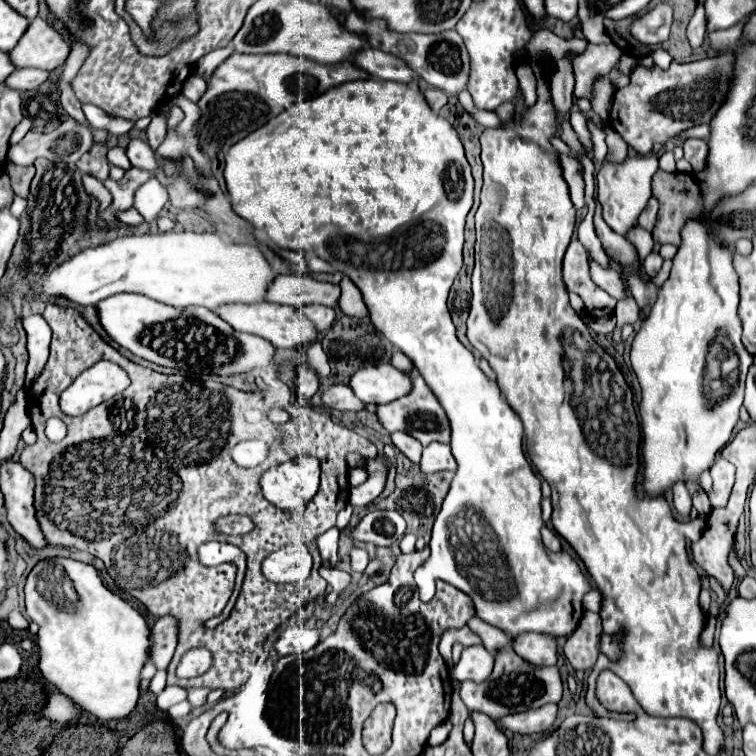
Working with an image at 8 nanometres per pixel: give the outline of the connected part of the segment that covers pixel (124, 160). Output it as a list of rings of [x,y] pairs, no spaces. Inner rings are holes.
[[[112,147],[108,151],[108,161],[114,163],[114,165],[118,165],[118,167],[122,167],[122,169],[130,169],[132,167],[130,161],[128,161],[128,157],[126,157],[126,151],[120,149],[120,147]]]

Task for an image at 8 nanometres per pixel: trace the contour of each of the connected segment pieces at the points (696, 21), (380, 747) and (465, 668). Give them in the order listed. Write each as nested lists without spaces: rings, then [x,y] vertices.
[[[698,3],[696,13],[694,13],[694,17],[690,19],[690,25],[688,25],[688,29],[686,29],[686,35],[688,35],[688,41],[690,41],[690,45],[692,45],[692,47],[702,45],[704,35],[706,35],[706,23],[704,5],[702,5],[702,3]]]
[[[382,703],[364,721],[362,743],[370,755],[380,755],[390,747],[394,717],[396,717],[396,707],[392,703]]]
[[[472,645],[464,647],[460,661],[452,667],[452,677],[458,681],[472,679],[476,683],[482,683],[490,673],[494,665],[494,655],[484,649],[484,645]]]

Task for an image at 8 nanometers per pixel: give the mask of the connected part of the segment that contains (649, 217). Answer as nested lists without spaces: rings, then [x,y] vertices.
[[[652,197],[650,203],[646,205],[646,208],[642,211],[638,217],[638,224],[642,228],[652,231],[655,226],[658,213],[658,201]]]

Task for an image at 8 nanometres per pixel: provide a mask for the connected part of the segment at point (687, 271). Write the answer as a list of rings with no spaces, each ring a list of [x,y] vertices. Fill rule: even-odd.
[[[700,221],[686,223],[670,279],[662,285],[658,301],[650,309],[630,349],[632,369],[642,387],[642,401],[638,405],[644,433],[642,489],[648,497],[666,495],[676,481],[696,483],[700,487],[700,475],[710,471],[718,451],[732,439],[732,431],[740,421],[738,411],[744,397],[744,377],[752,363],[752,355],[740,341],[738,301],[738,275],[732,267],[732,253],[722,243],[712,241]],[[720,331],[726,331],[740,359],[740,381],[728,399],[710,407],[702,395],[702,371],[710,343]]]

